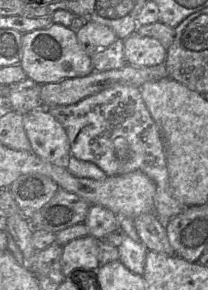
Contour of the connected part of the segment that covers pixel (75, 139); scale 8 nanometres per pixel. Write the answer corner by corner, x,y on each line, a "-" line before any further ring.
118,85
75,104
46,109
66,130
70,154
78,160
96,164
107,176
136,170
149,176
156,184
154,213
160,221
168,223
188,207
178,202
172,194
162,138
142,99
140,88

